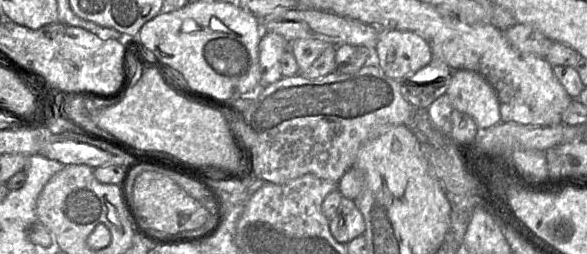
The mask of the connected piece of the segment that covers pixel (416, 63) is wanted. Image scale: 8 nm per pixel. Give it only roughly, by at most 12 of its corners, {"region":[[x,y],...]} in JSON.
{"region":[[384,31],[372,51],[401,83],[433,60],[411,31]]}

